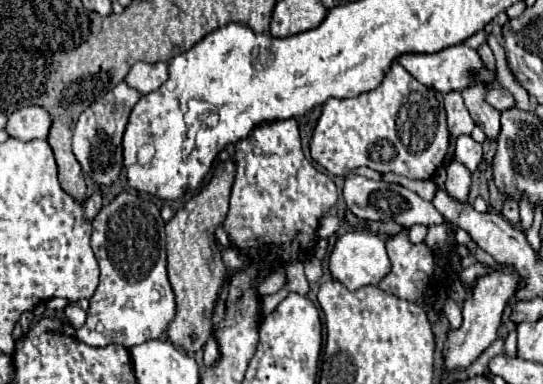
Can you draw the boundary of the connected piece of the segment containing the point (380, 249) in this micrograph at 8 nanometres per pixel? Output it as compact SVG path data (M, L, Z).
M362 230L348 232L338 238L330 252L330 272L348 290L358 290L364 286L378 286L378 282L392 270L392 262L386 252L386 244L376 236Z

